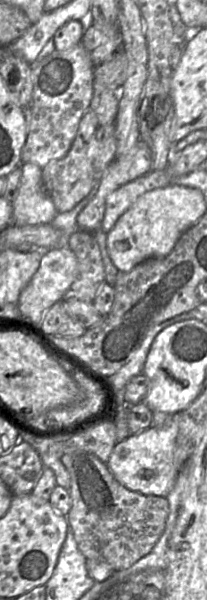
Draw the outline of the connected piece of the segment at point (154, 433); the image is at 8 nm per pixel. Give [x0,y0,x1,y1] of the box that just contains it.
[106,419,178,497]

